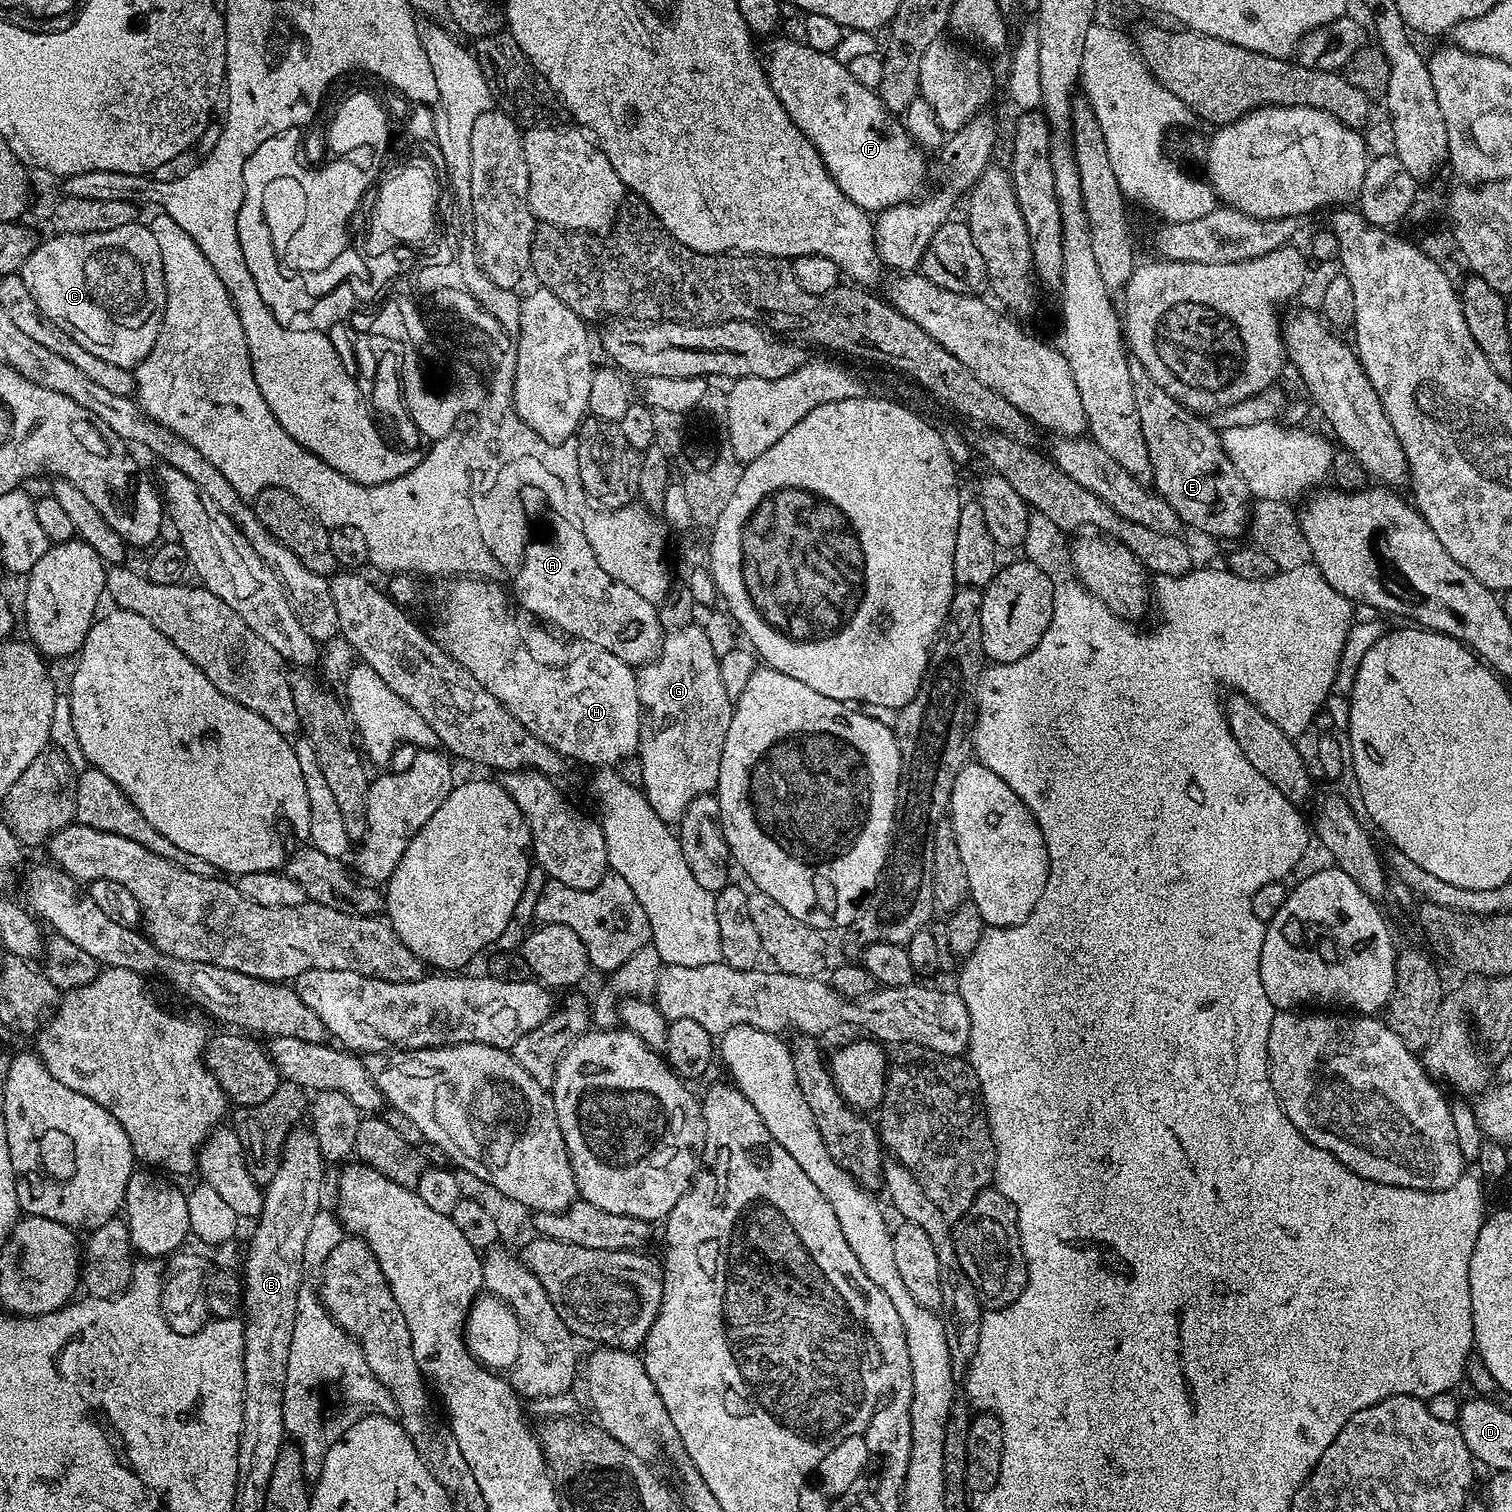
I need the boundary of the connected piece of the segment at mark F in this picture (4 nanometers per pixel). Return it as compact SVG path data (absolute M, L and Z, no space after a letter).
M799 39L775 40L768 48L768 60L766 56L763 61L770 86L774 94L778 94L794 126L798 126L798 130L802 130L802 134L806 134L815 145L838 190L842 190L852 204L857 204L869 214L879 214L896 204L909 203L919 193L916 191L924 180L925 153L914 146L903 123L889 112L873 89L862 86L862 82L850 74L843 59L835 60L837 57L833 53L820 53Z

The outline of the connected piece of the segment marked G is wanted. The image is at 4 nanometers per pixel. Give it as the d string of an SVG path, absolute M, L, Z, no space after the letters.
M691 623L676 632L667 633L660 655L636 672L638 698L641 709L646 713L638 749L642 764L642 791L654 814L669 826L679 825L682 814L686 814L686 806L690 806L694 798L715 793L722 746L732 721L734 702L726 694L726 686L722 686L718 648L703 631L707 632Z

